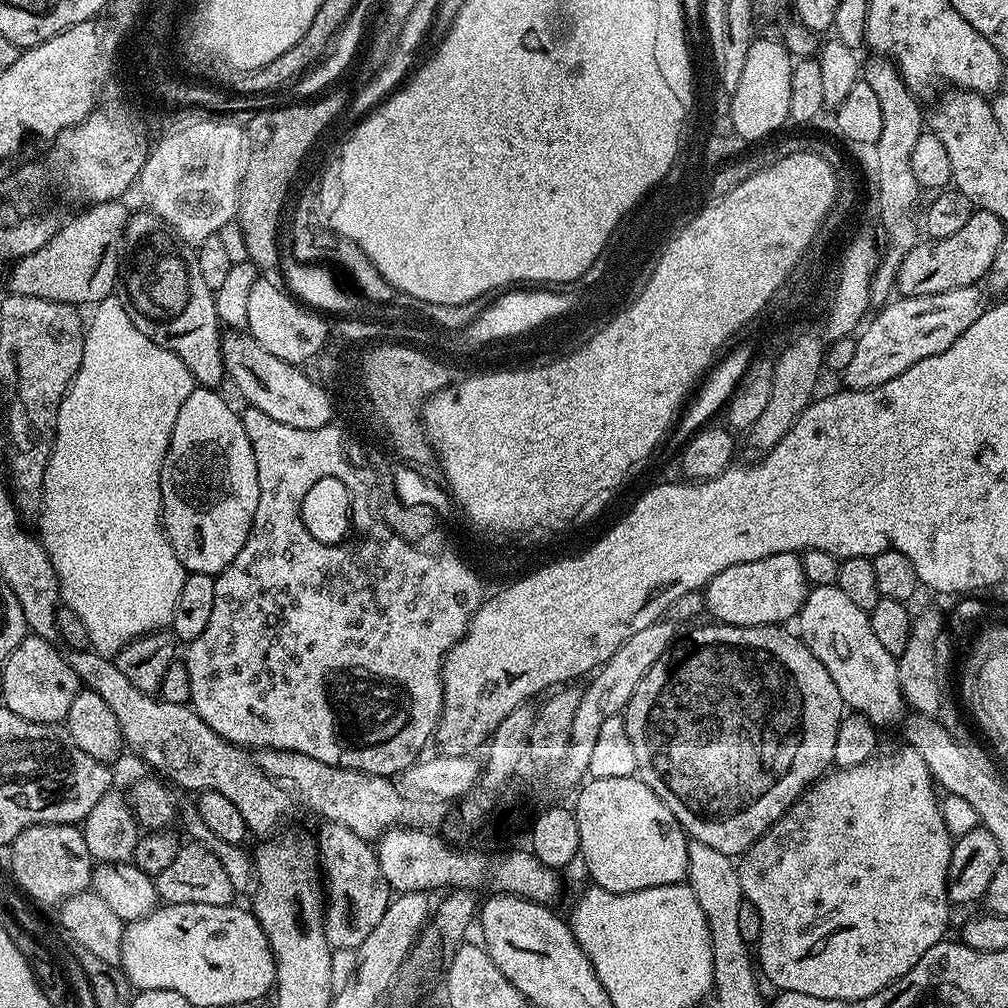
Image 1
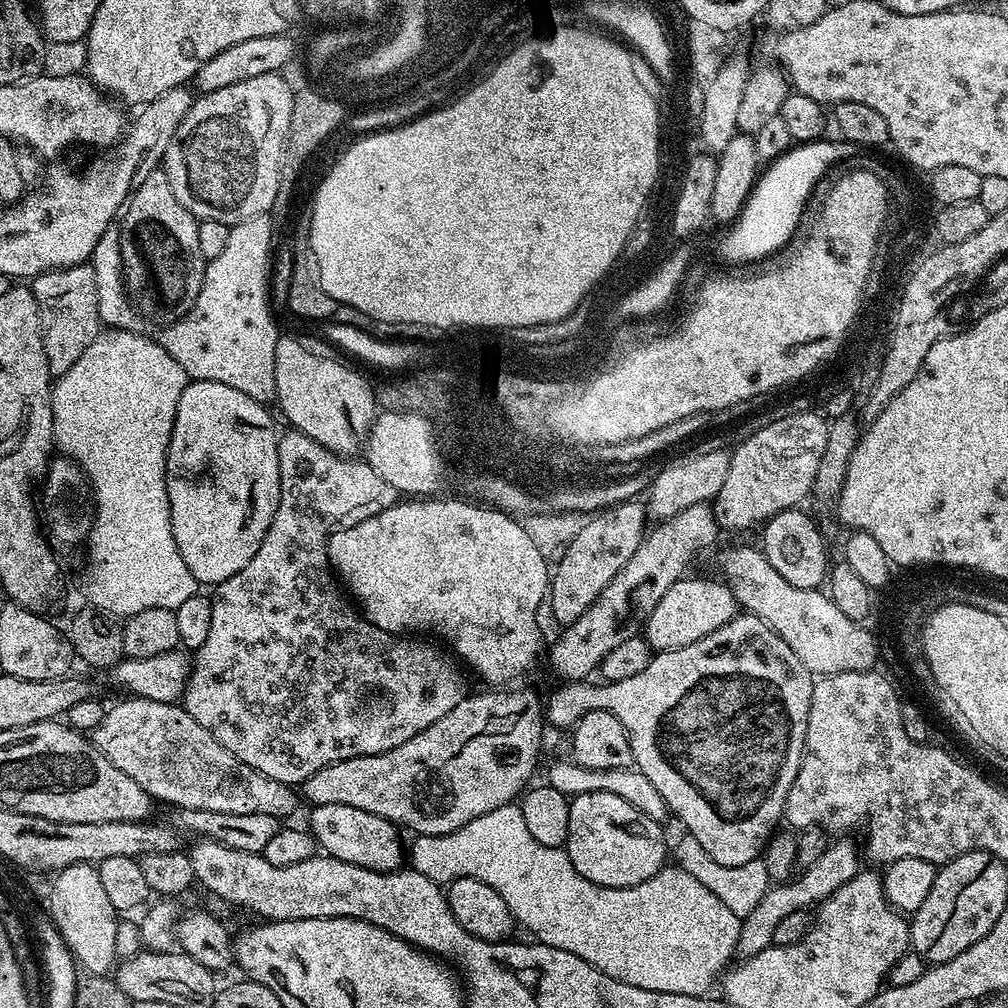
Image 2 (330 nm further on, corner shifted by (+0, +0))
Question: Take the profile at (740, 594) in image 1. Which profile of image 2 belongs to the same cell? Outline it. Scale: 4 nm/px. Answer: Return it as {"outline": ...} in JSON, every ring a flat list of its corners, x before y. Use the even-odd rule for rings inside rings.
{"outline":[[682,578,662,594,662,602,654,606,643,625,642,632,648,645,656,652,669,652,682,646,690,646,690,642,698,642,698,638,706,638,714,630,726,626,738,614,738,605,732,589,727,584,716,580,688,580]]}

